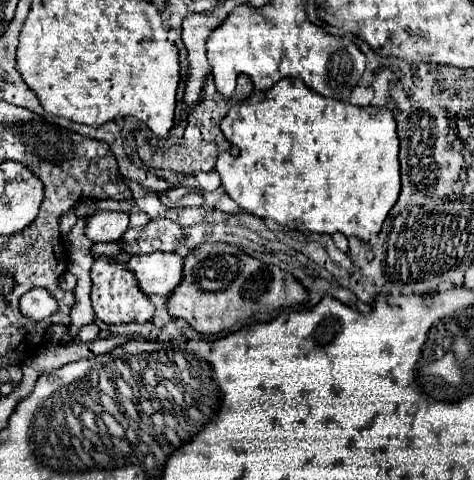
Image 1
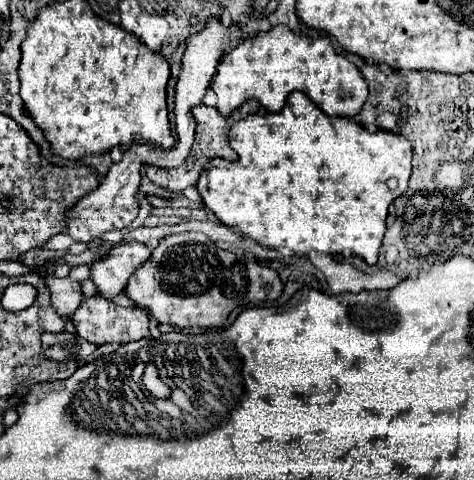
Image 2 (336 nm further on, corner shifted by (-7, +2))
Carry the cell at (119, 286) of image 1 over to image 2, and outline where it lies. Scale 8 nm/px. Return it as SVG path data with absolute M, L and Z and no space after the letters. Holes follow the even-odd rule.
M93 296L81 302L77 312L71 316L77 336L85 338L87 342L93 342L97 346L101 344L127 344L131 340L149 338L149 316L143 308L123 308L113 304L111 300L101 300L101 296Z

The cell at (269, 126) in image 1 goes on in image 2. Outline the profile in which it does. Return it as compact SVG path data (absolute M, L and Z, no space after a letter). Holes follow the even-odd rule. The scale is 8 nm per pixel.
M291 92L291 96L287 98L285 106L281 112L277 114L249 114L247 118L241 118L239 122L235 122L229 130L229 146L237 152L239 160L237 162L229 162L229 160L221 160L221 158L213 158L205 164L203 172L199 174L197 180L197 190L199 196L205 204L205 208L209 208L221 224L229 226L229 228L239 228L243 238L253 240L259 246L265 248L289 248L295 254L309 254L313 250L323 252L323 254L341 254L345 250L349 250L351 254L363 258L367 264L375 264L377 262L377 252L381 248L381 238L385 232L385 218L387 218L387 208L389 204L399 198L405 190L407 190L407 180L411 174L411 144L399 136L399 134L391 134L391 132L367 132L361 124L353 122L351 118L327 118L319 108L315 108L315 104L311 104L311 100L307 100L307 96L303 96L303 92Z

